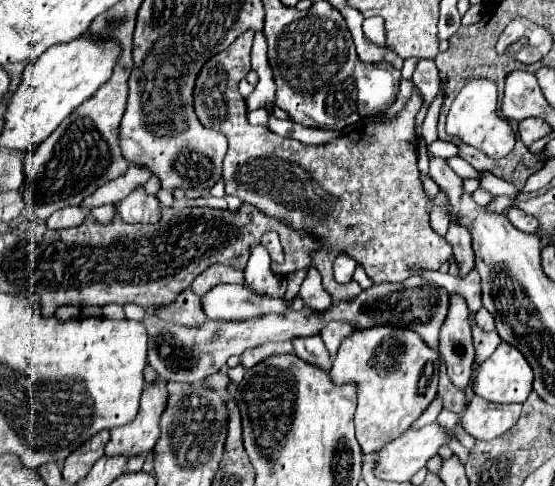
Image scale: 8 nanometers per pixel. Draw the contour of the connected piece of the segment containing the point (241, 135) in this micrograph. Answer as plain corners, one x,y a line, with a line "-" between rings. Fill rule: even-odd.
253,30
243,32
241,38
237,38
227,50
217,52
213,58
209,58
209,60
203,64
201,72
197,74
195,88
193,88
193,108
195,108
195,114
197,114
199,122
201,122
205,128
213,128
213,130
225,134
227,140
229,140
229,150
227,150
225,162
223,162
225,192
227,192
227,194
233,194
233,196
237,196
237,198
241,198
243,202
249,202
249,204
257,206
259,210
263,210
265,214
269,214
269,216
273,216
273,218
281,218
283,222
287,222
287,224
293,226
293,228
305,228
305,230
311,230
311,232
315,232
319,238
325,240
325,246
313,256
313,264
315,264
315,268
321,272
323,288
333,296
333,302
337,302
337,300
345,300
345,290
339,290
339,284
335,282
335,278
333,278
333,274
331,274
331,272
333,272
331,264
333,264
335,256
341,254
341,252
345,252
345,254
349,254
351,258
355,258
355,260
365,268
367,276
369,276
375,284
377,284
377,282
401,282
401,280
409,278
417,268
439,270
439,266
441,266
443,262
447,262
447,260
453,256
453,248
451,248
451,244
449,244
443,236
439,236
439,234
431,228
429,212
427,212
427,202
429,202
429,198
427,198
425,188
423,188
423,184
421,184
421,180
419,180
417,152
415,152
415,148
417,148
415,114
417,114
419,108
421,108
421,98
415,94
415,96
409,100
409,104
397,114
397,118
395,118
393,122
371,122
371,124
359,126
359,130
355,128
355,130
351,130
349,134
345,134
345,136
341,136
341,138
337,138
335,142
325,144
325,146
307,146
307,144
301,144
301,142
291,140
291,138
281,138
279,134
271,132
267,126
251,126
251,124
249,124
247,119
246,101
241,98
241,94
239,94
239,90
237,90
239,80
241,80
241,78
247,74
247,70
251,68
251,64
249,64
249,54
251,54
251,44
253,44
253,34
255,34

